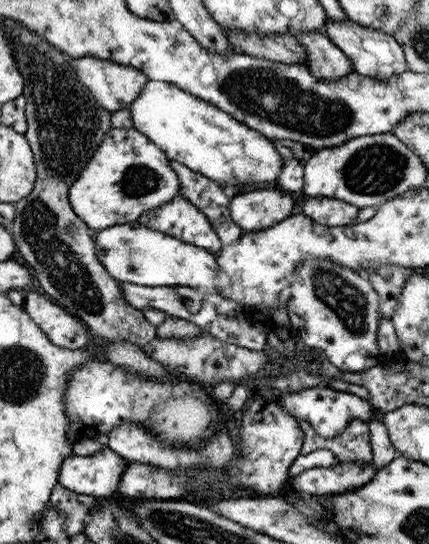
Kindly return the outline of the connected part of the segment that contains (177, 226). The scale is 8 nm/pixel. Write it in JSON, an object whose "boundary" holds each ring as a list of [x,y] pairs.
{"boundary":[[[181,195],[171,198],[155,210],[145,210],[136,222],[210,253],[217,252],[222,246],[209,219]]]}

